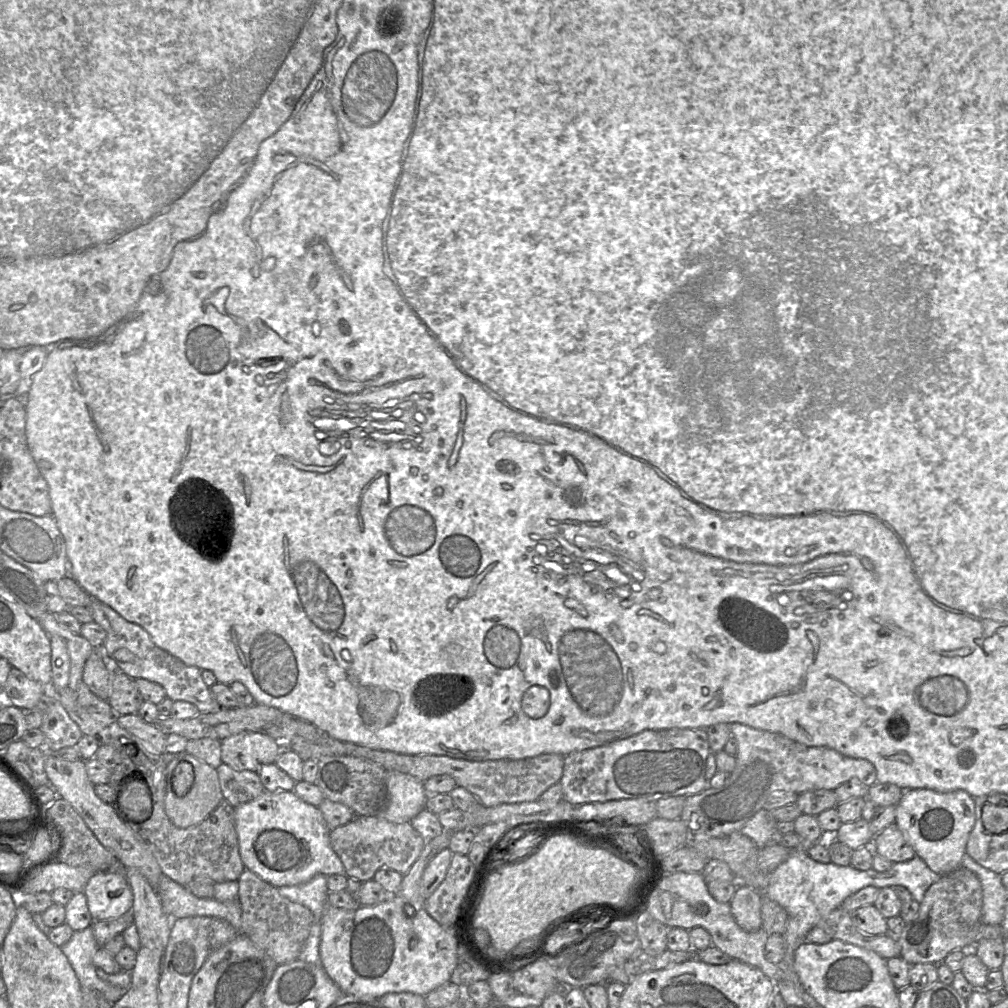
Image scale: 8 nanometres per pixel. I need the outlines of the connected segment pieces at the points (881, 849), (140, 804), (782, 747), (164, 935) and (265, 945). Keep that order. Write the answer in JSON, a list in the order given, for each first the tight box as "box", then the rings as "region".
[{"box":[870,823,916,863],"region":[[[894,823],[875,835],[870,846],[874,854],[879,854],[892,863],[908,861],[916,855],[915,850],[906,842],[902,832]]]},{"box":[118,778,152,823],"region":[[[145,778],[122,785],[118,803],[121,811],[132,822],[140,823],[148,819],[152,813],[152,796]]]},{"box":[679,723,877,837],"region":[[[742,723],[730,724],[730,730],[737,740],[735,769],[728,775],[723,786],[707,786],[699,793],[687,796],[679,819],[687,826],[690,837],[722,837],[741,832],[746,822],[763,808],[767,798],[774,793],[801,794],[810,790],[835,790],[848,781],[859,781],[870,787],[877,782],[876,768],[866,759],[848,757],[827,747],[807,746],[778,733],[759,730]]]},{"box":[123,868,172,954],"region":[[[123,868],[133,893],[133,921],[140,945],[164,954],[172,919],[164,912],[159,896],[147,879],[133,868]]]},{"box":[238,869,313,965],"region":[[[244,869],[238,882],[238,899],[242,908],[242,932],[277,965],[296,960],[309,936],[313,914],[305,906],[283,897],[278,889],[255,873]]]}]

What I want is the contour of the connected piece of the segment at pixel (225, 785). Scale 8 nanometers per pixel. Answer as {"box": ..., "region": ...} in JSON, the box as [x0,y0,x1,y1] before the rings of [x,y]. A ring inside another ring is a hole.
{"box":[216,762,265,807],"region":[[[223,762],[216,770],[223,797],[233,807],[253,800],[265,790],[259,774],[254,771],[236,771]]]}

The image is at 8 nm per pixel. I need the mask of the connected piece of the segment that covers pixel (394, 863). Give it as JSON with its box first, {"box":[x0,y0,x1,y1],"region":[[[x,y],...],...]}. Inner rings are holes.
{"box":[330,816,426,880],"region":[[[356,816],[330,831],[330,843],[348,878],[372,880],[376,871],[389,868],[405,875],[419,857],[426,841],[410,822],[393,823],[381,816]]]}

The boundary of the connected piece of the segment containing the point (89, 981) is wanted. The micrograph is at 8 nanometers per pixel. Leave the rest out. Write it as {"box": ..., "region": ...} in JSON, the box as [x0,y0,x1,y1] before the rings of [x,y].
{"box":[60,925,127,1004],"region":[[[92,925],[82,931],[74,931],[71,939],[60,948],[72,966],[82,992],[83,989],[98,990],[111,1004],[116,1003],[126,993],[127,990],[98,977],[93,957],[99,945],[94,938]]]}

